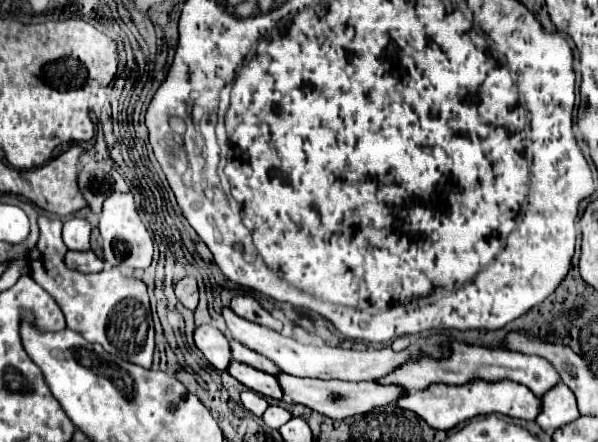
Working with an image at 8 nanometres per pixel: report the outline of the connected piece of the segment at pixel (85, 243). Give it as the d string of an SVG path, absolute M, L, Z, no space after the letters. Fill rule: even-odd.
M69 218L63 222L63 242L67 248L89 250L89 234L91 226L85 218Z

